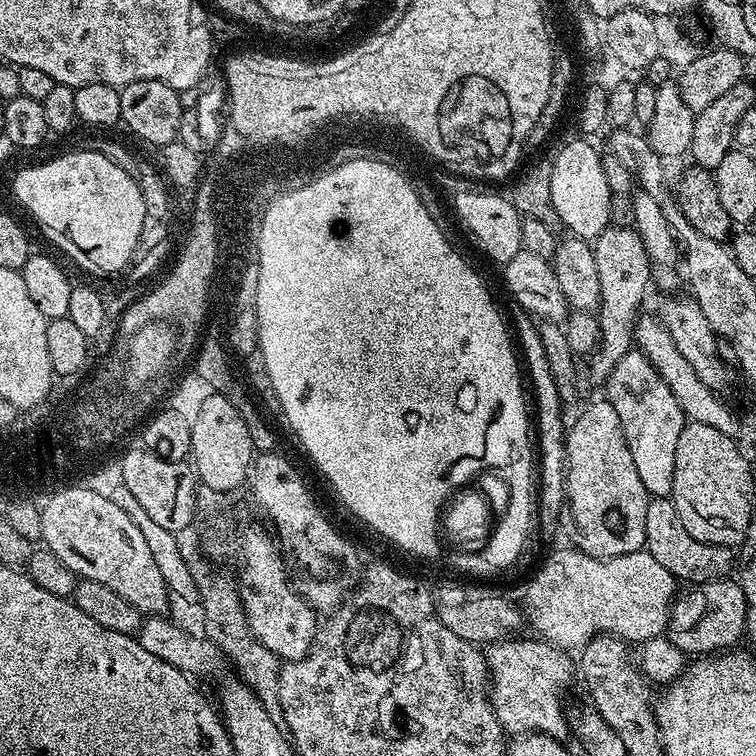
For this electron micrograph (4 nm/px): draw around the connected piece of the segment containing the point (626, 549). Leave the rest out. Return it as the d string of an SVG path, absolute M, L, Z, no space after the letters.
M606 398L596 400L576 421L571 421L570 427L566 432L566 439L564 441L564 454L566 457L566 489L571 493L571 497L566 501L567 515L573 515L576 520L578 530L574 534L575 541L581 552L590 554L599 560L606 558L614 558L622 554L630 554L631 552L638 552L644 548L644 539L646 538L646 506L650 499L646 486L642 486L642 478L638 478L638 470L634 467L634 457L630 455L630 446L626 446L626 434L622 434L622 422L618 419L618 413L614 411L614 406Z

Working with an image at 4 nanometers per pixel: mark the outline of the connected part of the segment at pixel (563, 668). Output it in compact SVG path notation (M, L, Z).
M531 638L498 640L487 649L490 673L492 709L505 733L523 735L545 732L548 736L564 738L569 735L569 717L564 712L564 684L574 676L574 660L567 651L546 640Z

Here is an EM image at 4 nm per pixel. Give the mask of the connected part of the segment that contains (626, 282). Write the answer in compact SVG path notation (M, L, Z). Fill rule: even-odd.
M609 226L597 236L592 244L594 263L598 265L598 286L602 286L598 317L600 342L592 364L592 372L600 378L607 378L614 366L633 347L636 321L644 304L644 291L653 283L651 264L648 261L642 238L634 227L617 228Z

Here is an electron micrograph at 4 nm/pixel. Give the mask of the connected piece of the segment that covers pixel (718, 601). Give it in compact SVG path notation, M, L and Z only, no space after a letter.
M735 579L712 580L708 584L689 587L672 602L666 635L668 641L689 657L700 658L731 649L745 635L746 598Z

